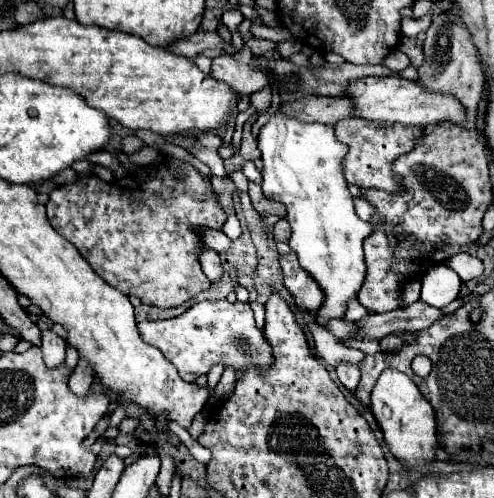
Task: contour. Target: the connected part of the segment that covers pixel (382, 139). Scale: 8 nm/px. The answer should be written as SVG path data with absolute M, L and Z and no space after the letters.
M342 119L334 127L336 139L340 143L348 145L348 153L342 159L342 169L344 169L344 179L352 185L364 187L364 189L382 189L382 191L398 191L400 183L392 175L392 161L408 153L414 147L414 139L418 139L422 127L400 127L396 125L382 125L382 123L372 123L366 119Z

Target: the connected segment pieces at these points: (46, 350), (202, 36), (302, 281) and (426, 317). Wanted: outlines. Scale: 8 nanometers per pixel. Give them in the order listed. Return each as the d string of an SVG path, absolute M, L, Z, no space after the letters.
M44 331L42 333L42 353L44 353L44 363L50 369L56 369L64 363L66 357L66 341L60 339L56 333L52 331Z
M196 31L194 35L172 43L168 49L172 53L180 53L184 57L196 57L204 49L222 49L228 55L236 53L236 49L232 47L232 43L226 43L218 33L204 33L204 31Z
M294 251L290 255L280 257L280 265L284 271L284 285L292 293L296 307L302 311L314 313L322 305L322 291L310 279L310 275L300 267Z
M416 301L406 309L394 309L388 313L370 313L358 321L362 329L362 339L382 339L390 333L400 331L422 331L430 327L434 321L442 319L444 311L436 309L424 301Z

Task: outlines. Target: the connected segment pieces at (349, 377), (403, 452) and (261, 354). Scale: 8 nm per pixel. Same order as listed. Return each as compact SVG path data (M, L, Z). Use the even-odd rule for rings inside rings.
M340 363L340 365L336 367L336 373L338 373L340 383L342 383L348 391L354 391L354 389L358 387L358 381L360 381L360 369L358 369L358 365Z
M388 369L380 375L372 391L372 413L384 433L384 441L392 455L402 461L408 469L432 463L436 459L436 417L432 405L424 399L420 389L406 373Z
M200 301L174 319L142 321L138 323L140 335L146 343L158 347L164 357L178 369L178 375L194 383L200 375L208 375L212 365L224 365L236 373L246 373L250 367L268 371L274 365L272 347L266 341L262 329L256 327L250 303L240 301Z

